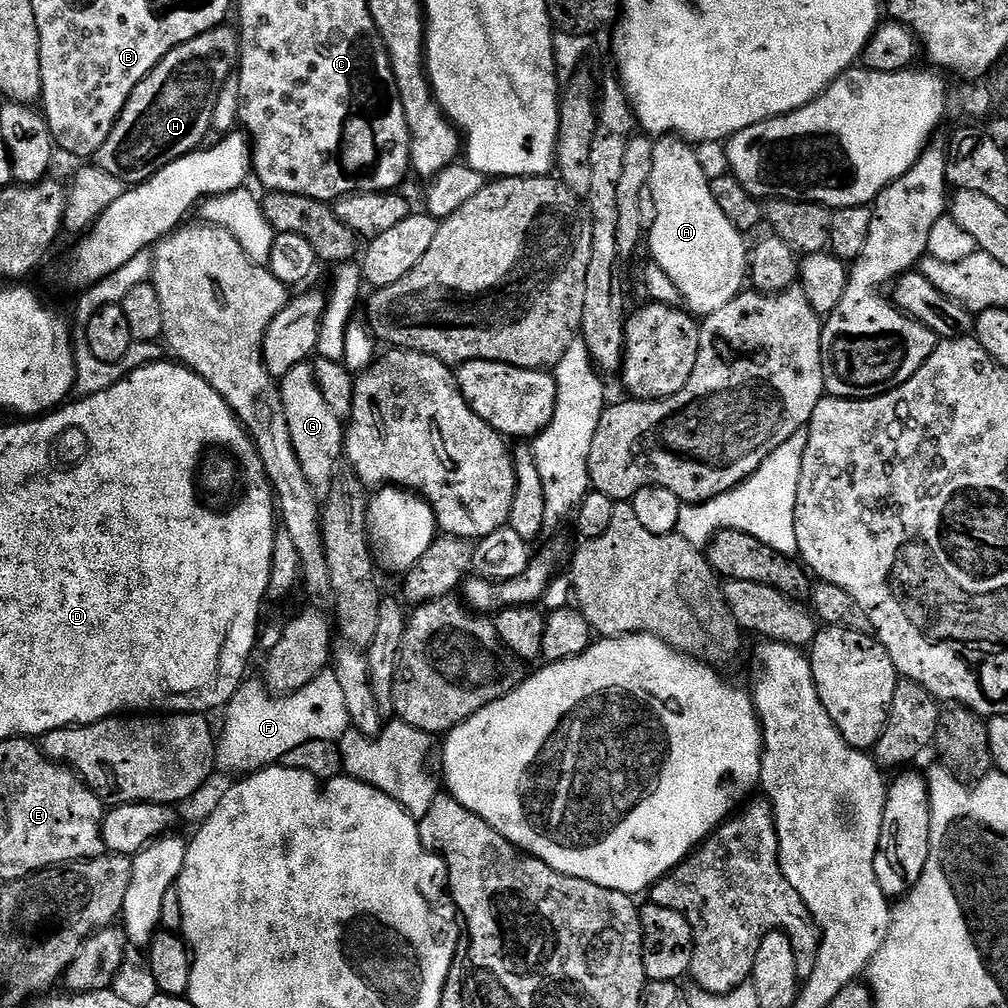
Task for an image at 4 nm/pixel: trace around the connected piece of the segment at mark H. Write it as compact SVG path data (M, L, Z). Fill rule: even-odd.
M228 27L211 28L206 34L198 34L198 38L190 38L190 42L182 42L182 46L170 50L170 54L166 54L166 58L162 58L162 62L134 86L122 114L114 122L114 130L110 130L110 138L106 138L96 151L94 160L102 170L120 179L125 186L135 186L170 166L170 162L197 151L205 143L204 135L212 132L218 94L240 63L240 33L235 27Z

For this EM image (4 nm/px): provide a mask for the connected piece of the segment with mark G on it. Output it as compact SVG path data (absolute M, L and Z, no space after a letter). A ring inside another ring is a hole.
M305 362L294 366L285 376L279 377L278 385L282 406L285 407L286 421L290 428L290 439L297 455L298 463L306 474L306 482L317 494L327 493L328 487L338 475L336 463L344 456L345 421L330 411L330 406L322 399L322 390L314 378L312 364Z

